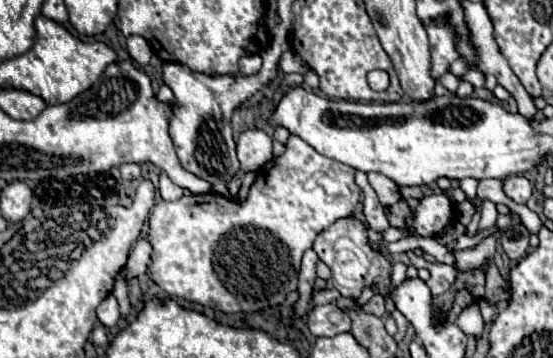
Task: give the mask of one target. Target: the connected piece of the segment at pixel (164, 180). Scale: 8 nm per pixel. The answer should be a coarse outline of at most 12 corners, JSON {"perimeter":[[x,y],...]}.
{"perimeter":[[160,172],[160,196],[164,200],[182,198],[184,190]]}

